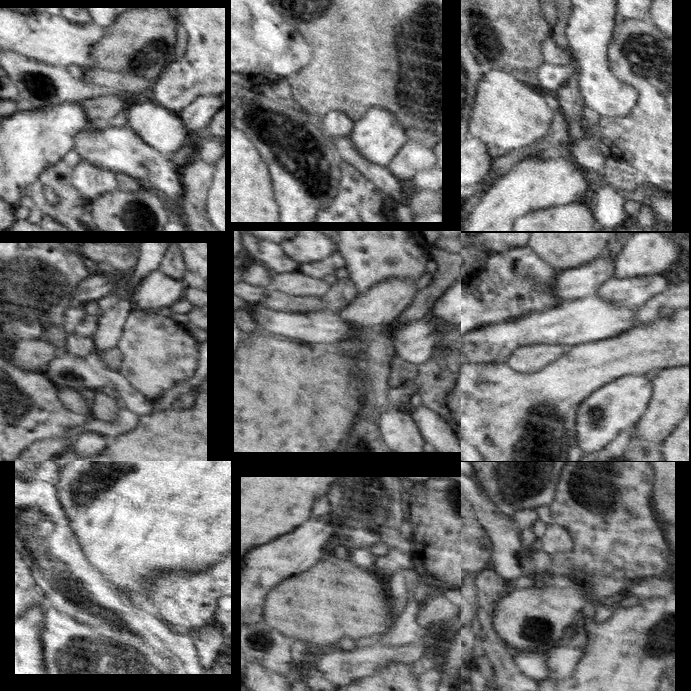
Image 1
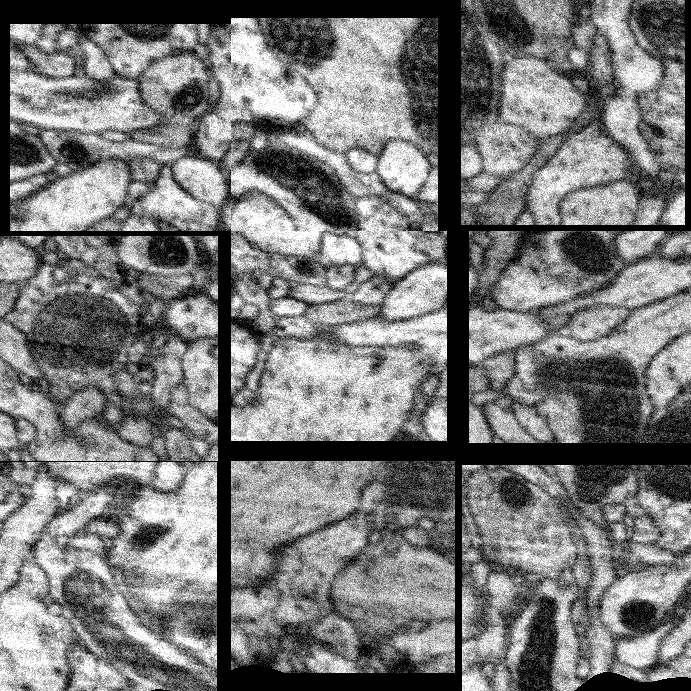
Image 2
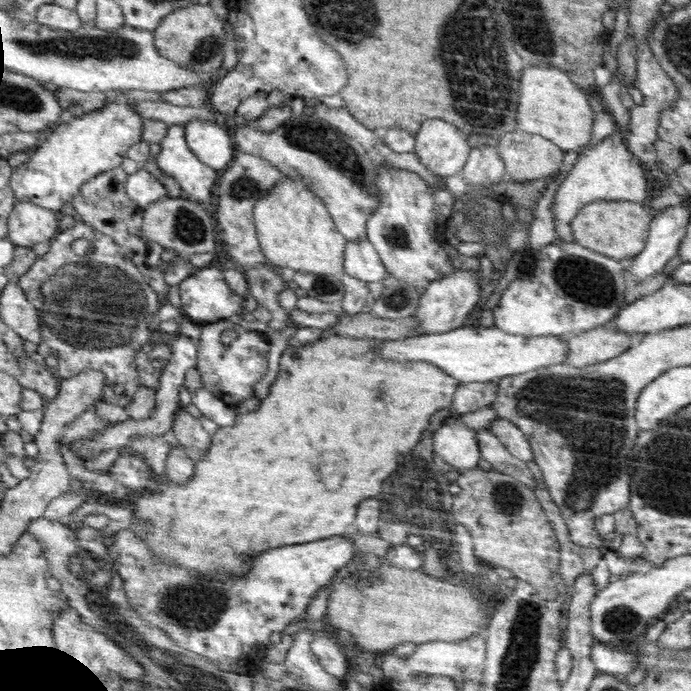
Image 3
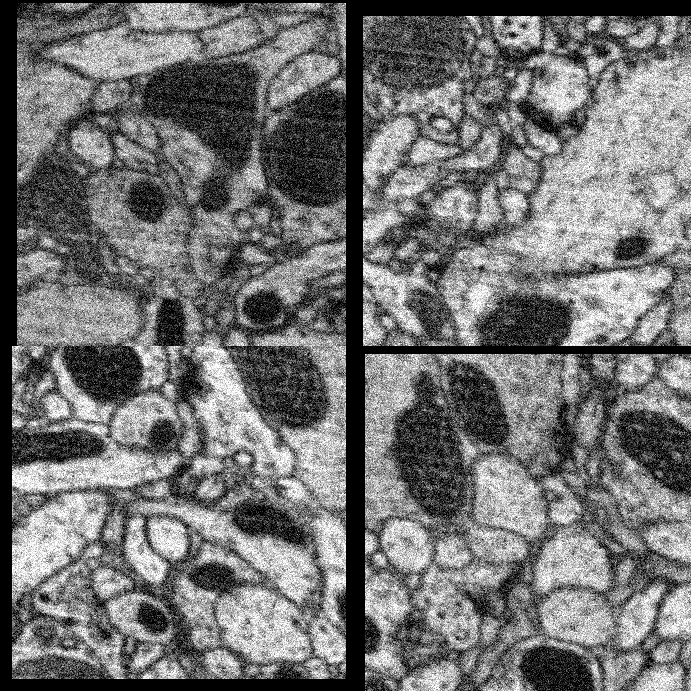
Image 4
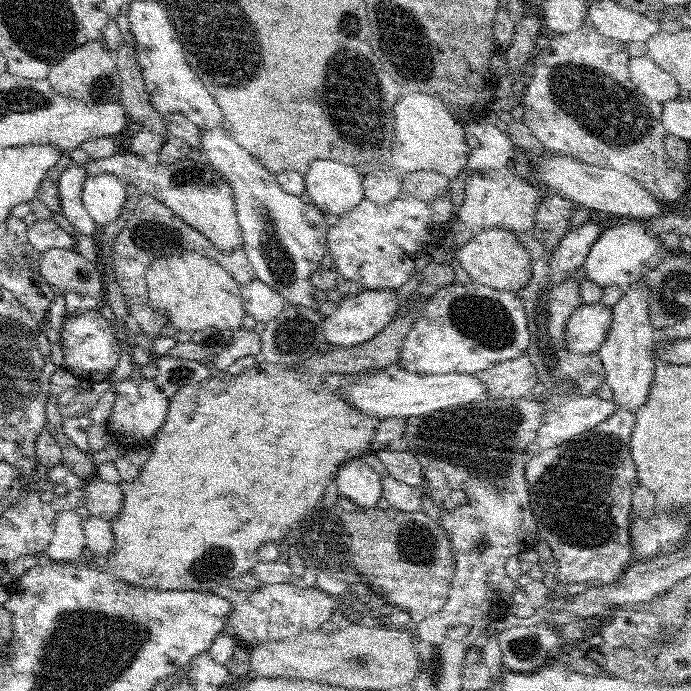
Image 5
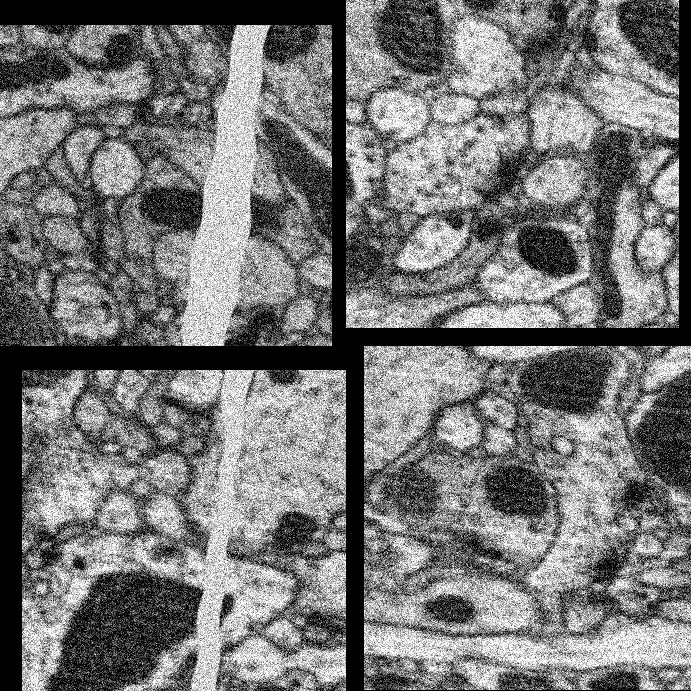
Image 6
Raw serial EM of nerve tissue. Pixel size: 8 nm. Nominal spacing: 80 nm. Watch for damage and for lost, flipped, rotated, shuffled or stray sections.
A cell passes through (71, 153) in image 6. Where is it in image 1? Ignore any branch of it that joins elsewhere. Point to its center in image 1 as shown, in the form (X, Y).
(119, 150)

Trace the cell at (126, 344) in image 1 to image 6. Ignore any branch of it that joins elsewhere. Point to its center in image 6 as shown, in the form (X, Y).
(200, 376)

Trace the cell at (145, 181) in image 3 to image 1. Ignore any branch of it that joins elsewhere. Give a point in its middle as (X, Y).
(91, 182)

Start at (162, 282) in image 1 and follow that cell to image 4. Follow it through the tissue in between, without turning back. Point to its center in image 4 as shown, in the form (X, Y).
(518, 27)

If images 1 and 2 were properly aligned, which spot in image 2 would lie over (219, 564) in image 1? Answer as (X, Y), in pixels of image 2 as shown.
(277, 591)

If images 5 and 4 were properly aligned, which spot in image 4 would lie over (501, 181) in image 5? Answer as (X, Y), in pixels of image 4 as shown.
(576, 535)

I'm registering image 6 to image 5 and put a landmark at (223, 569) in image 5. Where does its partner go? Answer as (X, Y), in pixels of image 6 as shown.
(300, 540)

